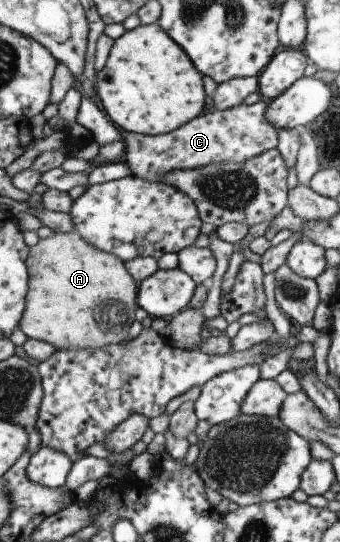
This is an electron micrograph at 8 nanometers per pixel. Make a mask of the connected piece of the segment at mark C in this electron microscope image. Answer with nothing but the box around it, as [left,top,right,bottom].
[122,100,279,181]

